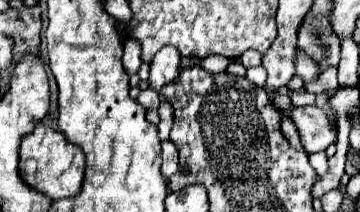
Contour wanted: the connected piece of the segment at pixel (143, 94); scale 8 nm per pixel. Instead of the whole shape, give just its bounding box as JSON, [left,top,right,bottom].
[136,89,160,109]

